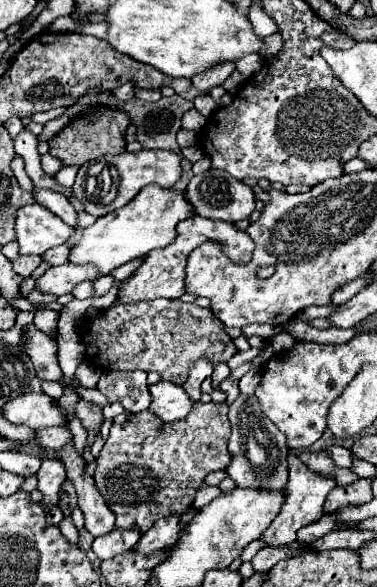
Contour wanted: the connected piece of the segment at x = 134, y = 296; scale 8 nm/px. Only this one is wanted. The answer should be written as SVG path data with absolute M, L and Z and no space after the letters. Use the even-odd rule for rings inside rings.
M192 215L192 219L184 219L178 223L176 227L176 239L172 241L172 245L162 247L160 251L152 251L152 255L148 255L142 263L142 267L130 275L128 279L124 279L118 285L118 297L114 301L116 303L140 303L140 301L152 301L158 297L166 297L166 299L178 299L184 293L184 277L186 277L186 259L192 253L192 249L196 249L200 243L204 243L206 239L216 239L218 243L222 243L224 253L238 265L248 263L252 257L252 249L254 243L252 239L244 233L244 231L236 231L232 223L226 221L216 221L216 219L206 219L206 217L198 217Z

